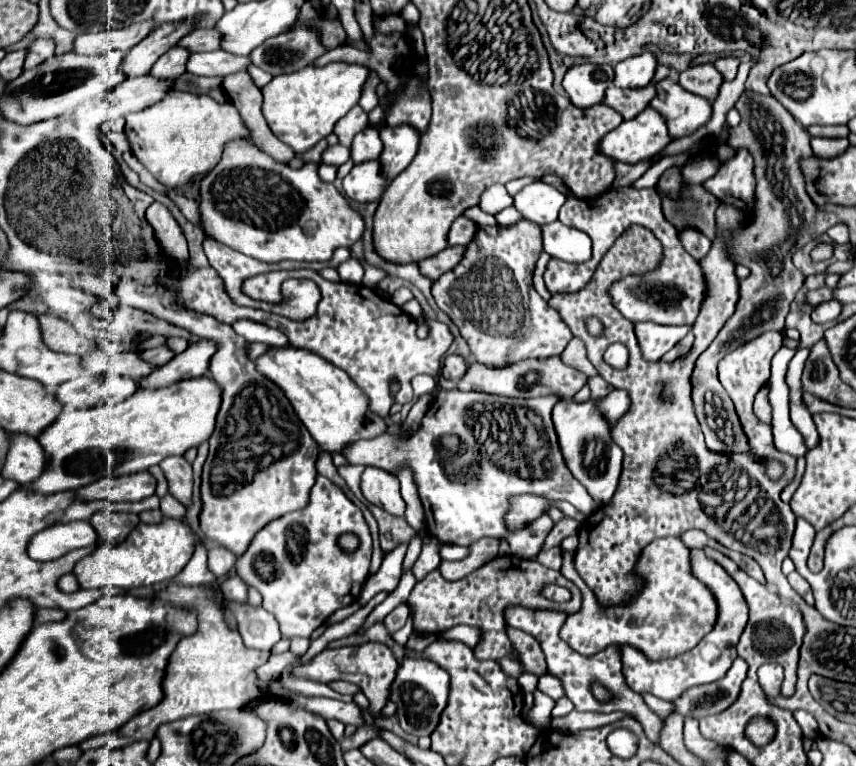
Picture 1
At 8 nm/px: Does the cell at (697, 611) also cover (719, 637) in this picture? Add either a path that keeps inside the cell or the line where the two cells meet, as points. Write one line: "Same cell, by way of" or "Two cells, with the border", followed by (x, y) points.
Two cells, with the border (692, 648), (714, 629), (719, 616), (716, 597), (712, 594), (709, 586), (706, 585)

